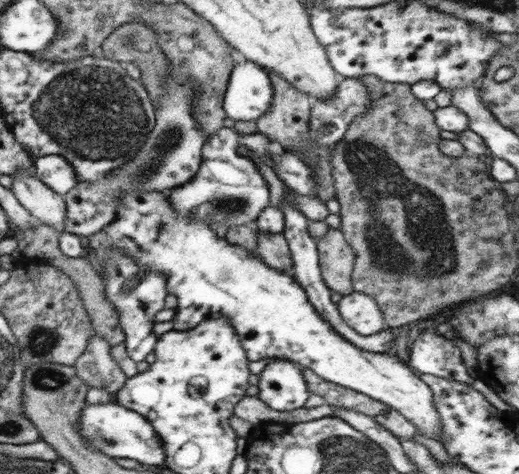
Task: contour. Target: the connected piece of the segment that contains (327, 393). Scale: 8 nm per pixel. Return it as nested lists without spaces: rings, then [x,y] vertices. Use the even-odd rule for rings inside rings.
[[[302,367],[302,371],[303,377],[307,381],[309,392],[323,397],[325,403],[331,406],[355,410],[372,418],[379,414],[386,414],[390,409],[388,405],[368,395],[324,380],[309,368]]]

